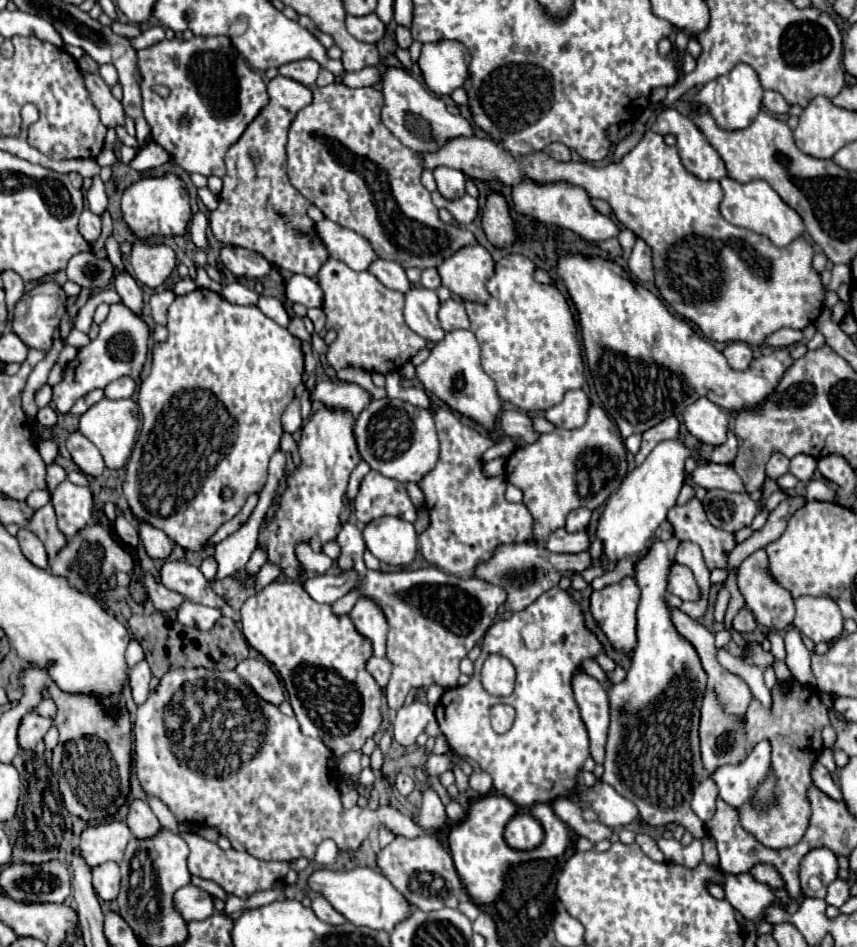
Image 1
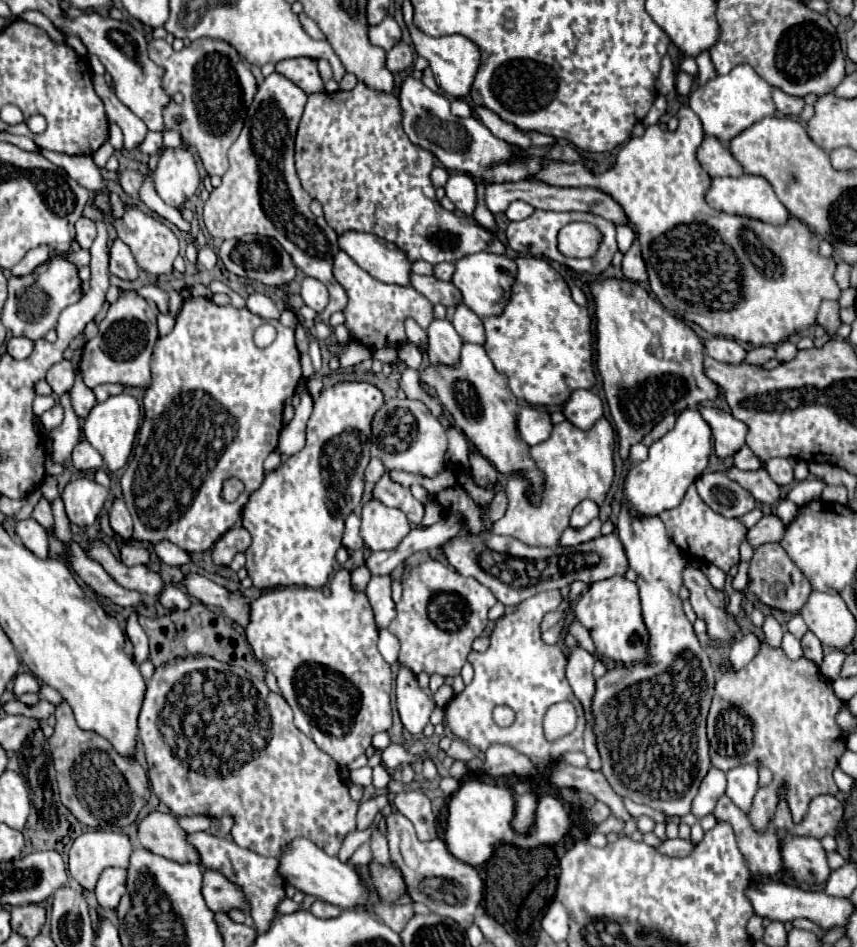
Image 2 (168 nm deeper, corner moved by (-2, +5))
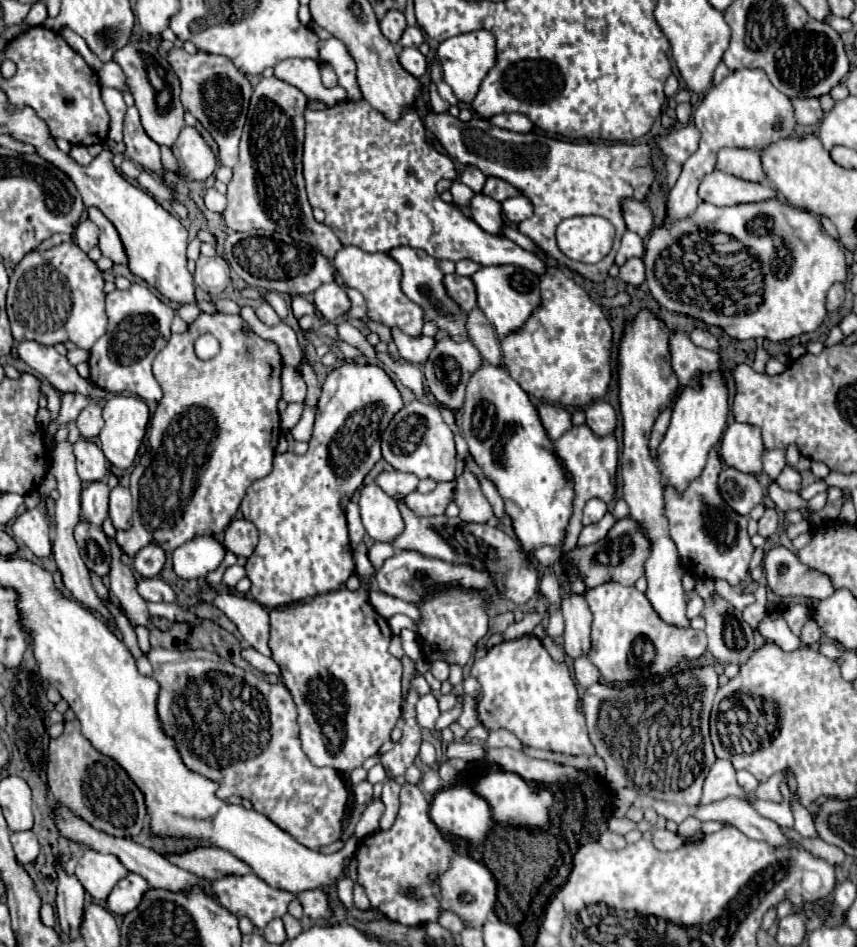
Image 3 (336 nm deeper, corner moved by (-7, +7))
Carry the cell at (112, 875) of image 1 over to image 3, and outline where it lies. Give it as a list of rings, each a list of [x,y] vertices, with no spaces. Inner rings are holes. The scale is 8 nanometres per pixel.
[[[130,873],[124,881],[120,881],[116,885],[116,889],[112,889],[110,897],[106,899],[108,909],[116,915],[126,915],[140,905],[142,897],[148,889],[150,889],[150,885],[144,877],[140,877],[136,873]]]

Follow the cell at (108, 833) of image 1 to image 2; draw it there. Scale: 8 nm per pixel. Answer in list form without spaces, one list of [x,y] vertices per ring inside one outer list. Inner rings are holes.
[[[91,829],[73,841],[69,851],[69,873],[81,887],[93,891],[105,867],[127,867],[131,851],[131,839],[125,833]]]

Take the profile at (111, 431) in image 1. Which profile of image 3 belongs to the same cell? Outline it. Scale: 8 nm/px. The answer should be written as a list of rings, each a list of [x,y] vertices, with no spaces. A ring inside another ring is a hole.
[[[112,395],[104,403],[102,415],[104,415],[104,429],[100,433],[102,451],[114,467],[128,469],[134,463],[138,449],[142,445],[142,439],[146,435],[146,427],[148,427],[148,421],[150,421],[148,405],[144,403],[144,399],[134,397],[134,395]]]

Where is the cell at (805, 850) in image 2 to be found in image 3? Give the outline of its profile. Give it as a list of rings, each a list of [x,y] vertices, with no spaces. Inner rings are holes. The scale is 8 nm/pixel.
[[[726,797],[708,805],[696,805],[694,813],[700,821],[724,821],[734,825],[736,829],[740,829],[746,837],[750,839],[762,839],[768,841],[772,847],[780,847],[780,845],[788,845],[788,847],[796,847],[796,843],[788,841],[780,827],[774,821],[768,821],[766,817],[762,817],[750,803],[738,799],[738,797]]]

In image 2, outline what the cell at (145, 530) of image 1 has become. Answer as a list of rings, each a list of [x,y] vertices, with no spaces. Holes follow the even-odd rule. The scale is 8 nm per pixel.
[[[159,541],[159,543],[155,543],[155,553],[157,553],[157,557],[163,563],[173,565],[173,567],[179,567],[179,565],[189,561],[189,553],[185,553],[177,545],[173,545],[171,541]]]

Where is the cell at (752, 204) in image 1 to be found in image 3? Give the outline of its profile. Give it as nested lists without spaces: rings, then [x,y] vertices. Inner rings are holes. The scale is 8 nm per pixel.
[[[718,169],[702,177],[698,195],[702,201],[720,207],[738,205],[738,203],[756,203],[756,201],[766,201],[776,197],[774,189],[770,189],[766,183],[764,185],[750,183]]]

